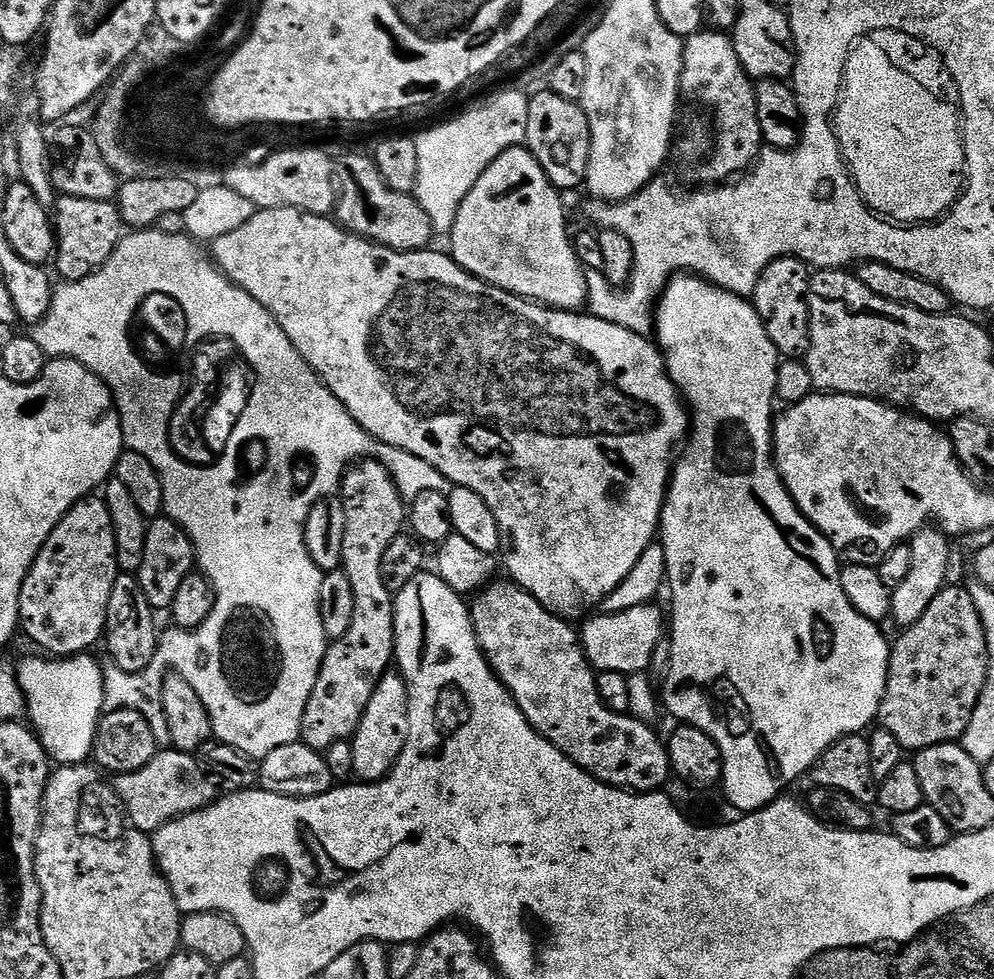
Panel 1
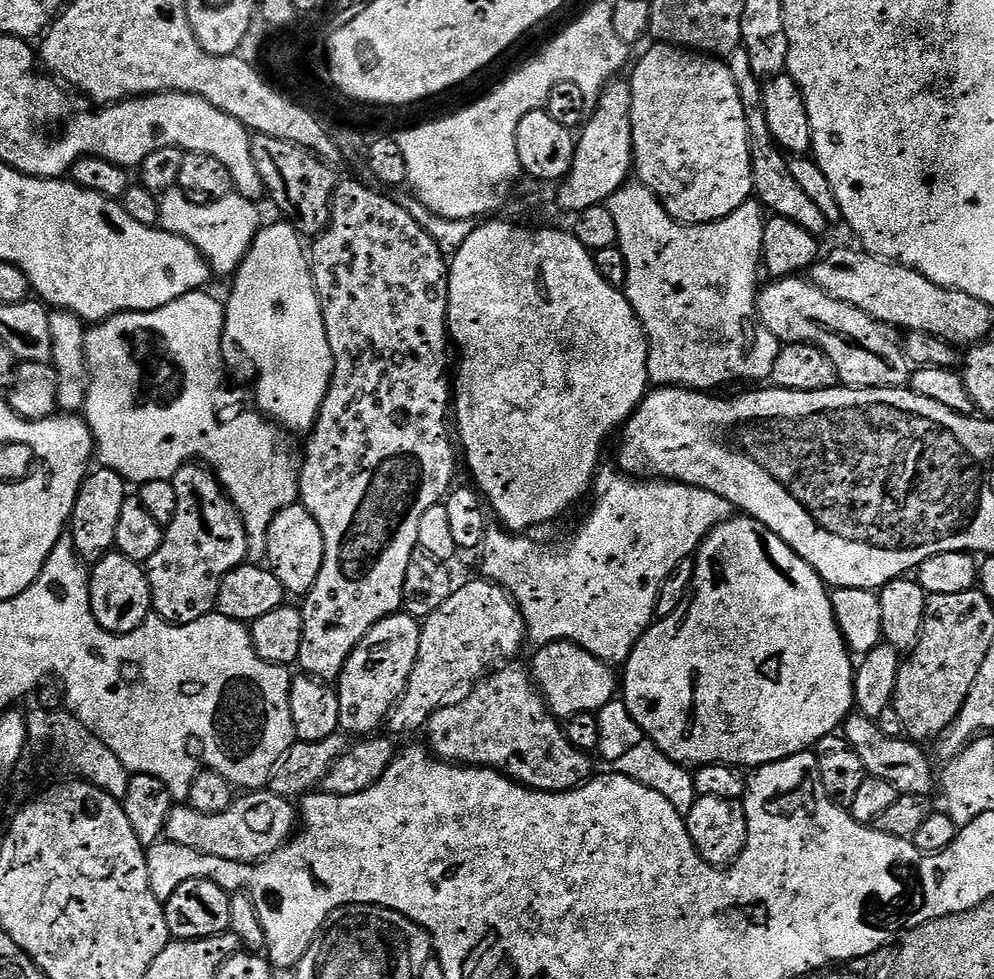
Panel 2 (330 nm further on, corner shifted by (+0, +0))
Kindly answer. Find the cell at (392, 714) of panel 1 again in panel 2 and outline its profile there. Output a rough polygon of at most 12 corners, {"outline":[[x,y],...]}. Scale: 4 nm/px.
{"outline":[[401,610],[354,646],[340,726],[385,727],[416,665],[421,621]]}

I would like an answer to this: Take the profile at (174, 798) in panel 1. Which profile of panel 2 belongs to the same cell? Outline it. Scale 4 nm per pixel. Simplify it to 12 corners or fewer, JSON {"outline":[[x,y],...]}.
{"outline":[[248,790],[218,814],[177,803],[163,839],[251,863],[292,839],[298,808]]}

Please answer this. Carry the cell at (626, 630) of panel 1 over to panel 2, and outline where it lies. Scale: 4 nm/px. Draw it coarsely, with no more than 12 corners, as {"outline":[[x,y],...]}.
{"outline":[[581,644],[539,645],[532,679],[557,718],[598,713],[618,672]]}

